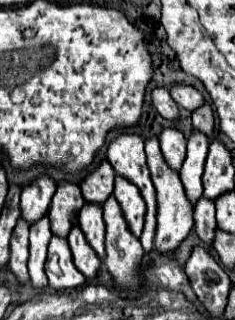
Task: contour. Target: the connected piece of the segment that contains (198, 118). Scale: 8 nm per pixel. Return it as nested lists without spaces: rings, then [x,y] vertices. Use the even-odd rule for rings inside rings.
[[[203,103],[199,109],[195,109],[193,127],[203,131],[209,139],[213,139],[213,111],[211,111],[209,103]]]

